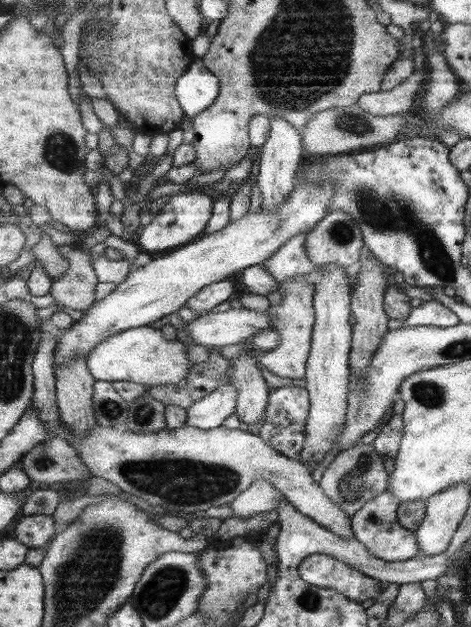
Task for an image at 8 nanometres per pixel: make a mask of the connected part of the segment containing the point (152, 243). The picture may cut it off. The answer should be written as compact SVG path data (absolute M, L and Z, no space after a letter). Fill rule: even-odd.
M193 191L175 195L155 218L155 221L140 232L140 245L150 254L156 255L166 249L182 247L196 241L209 227L209 222L214 214L214 204L215 199L212 199L207 193Z

